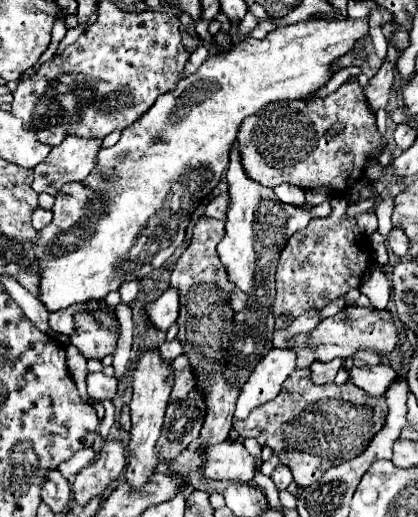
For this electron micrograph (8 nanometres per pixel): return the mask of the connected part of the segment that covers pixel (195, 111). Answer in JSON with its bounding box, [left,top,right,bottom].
[32,16,370,312]

